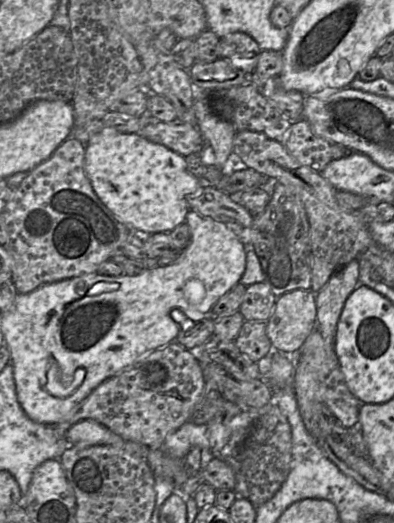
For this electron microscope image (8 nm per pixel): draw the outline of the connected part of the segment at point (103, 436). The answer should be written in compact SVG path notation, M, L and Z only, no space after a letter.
M92 419L82 420L73 424L66 432L66 439L69 445L113 445L126 442L122 437Z

